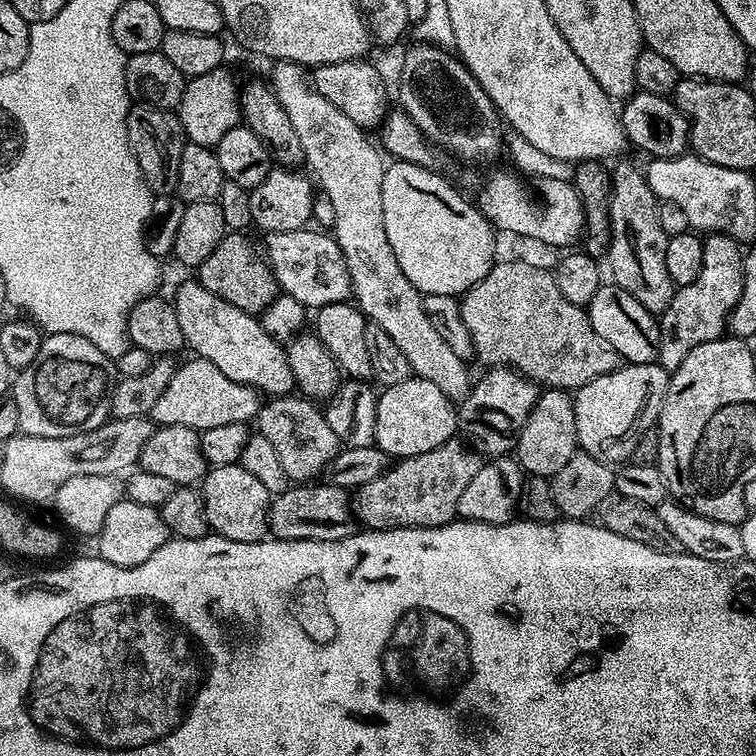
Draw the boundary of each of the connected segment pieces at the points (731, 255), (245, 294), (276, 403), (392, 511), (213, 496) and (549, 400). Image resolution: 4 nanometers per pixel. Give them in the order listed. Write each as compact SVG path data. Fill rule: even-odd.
M708 234L703 237L702 274L685 288L676 288L670 306L659 313L660 354L658 363L671 373L694 350L704 342L721 339L728 327L728 316L734 310L744 289L745 249L741 241L723 234Z
M234 231L225 234L222 242L218 242L218 247L210 253L210 258L200 264L198 279L203 288L210 290L210 294L218 294L218 298L230 302L230 306L259 314L266 310L266 306L270 306L270 302L274 302L278 285L267 259L258 251L257 245L255 248L246 237Z
M289 394L269 399L261 403L254 421L258 434L267 438L278 453L278 462L286 470L289 481L312 482L325 471L330 461L335 458L342 445L339 438L330 430L330 422L323 411L320 412L313 401L299 395Z
M453 438L434 450L426 450L426 454L414 454L397 459L383 474L374 478L374 482L366 482L361 488L355 489L350 500L353 517L359 523L361 520L364 523L361 525L368 530L437 528L443 524L452 523L453 520L457 519L458 498L462 498L467 484L474 479L474 474L478 474L482 463L481 457L471 447L468 449L467 446L469 447L463 439Z
M240 463L209 467L202 481L202 491L208 527L215 535L247 544L256 544L269 535L270 494L266 486L262 486L262 482L258 482L258 478Z
M549 388L541 391L536 397L536 404L526 418L526 426L522 426L520 435L516 437L514 459L528 476L553 477L570 462L570 458L578 451L576 443L576 423L574 422L574 399L567 391L558 388Z

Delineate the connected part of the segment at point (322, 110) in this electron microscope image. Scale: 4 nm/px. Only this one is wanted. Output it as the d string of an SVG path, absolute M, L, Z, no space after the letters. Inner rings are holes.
M281 60L273 63L271 68L272 89L278 102L282 102L282 110L286 110L286 115L290 117L290 122L298 133L298 142L302 142L304 164L312 167L311 175L318 184L320 179L319 187L329 196L331 205L334 206L334 238L346 258L355 303L371 323L382 326L382 330L390 334L394 346L398 346L398 350L406 354L408 367L415 375L421 376L426 382L434 382L434 386L438 386L438 390L442 390L442 394L446 394L448 400L463 402L472 393L474 376L468 373L468 368L464 365L465 357L452 348L450 342L446 342L446 338L438 334L438 330L434 330L424 309L424 296L412 285L410 278L402 274L402 266L398 266L394 250L390 250L390 238L386 238L386 226L382 222L382 178L386 160L381 149L375 143L372 145L368 141L369 133L365 129L350 122L350 118L346 118L346 114L342 114L342 110L338 110L334 102L318 94L318 90L312 86L310 72L305 65Z

